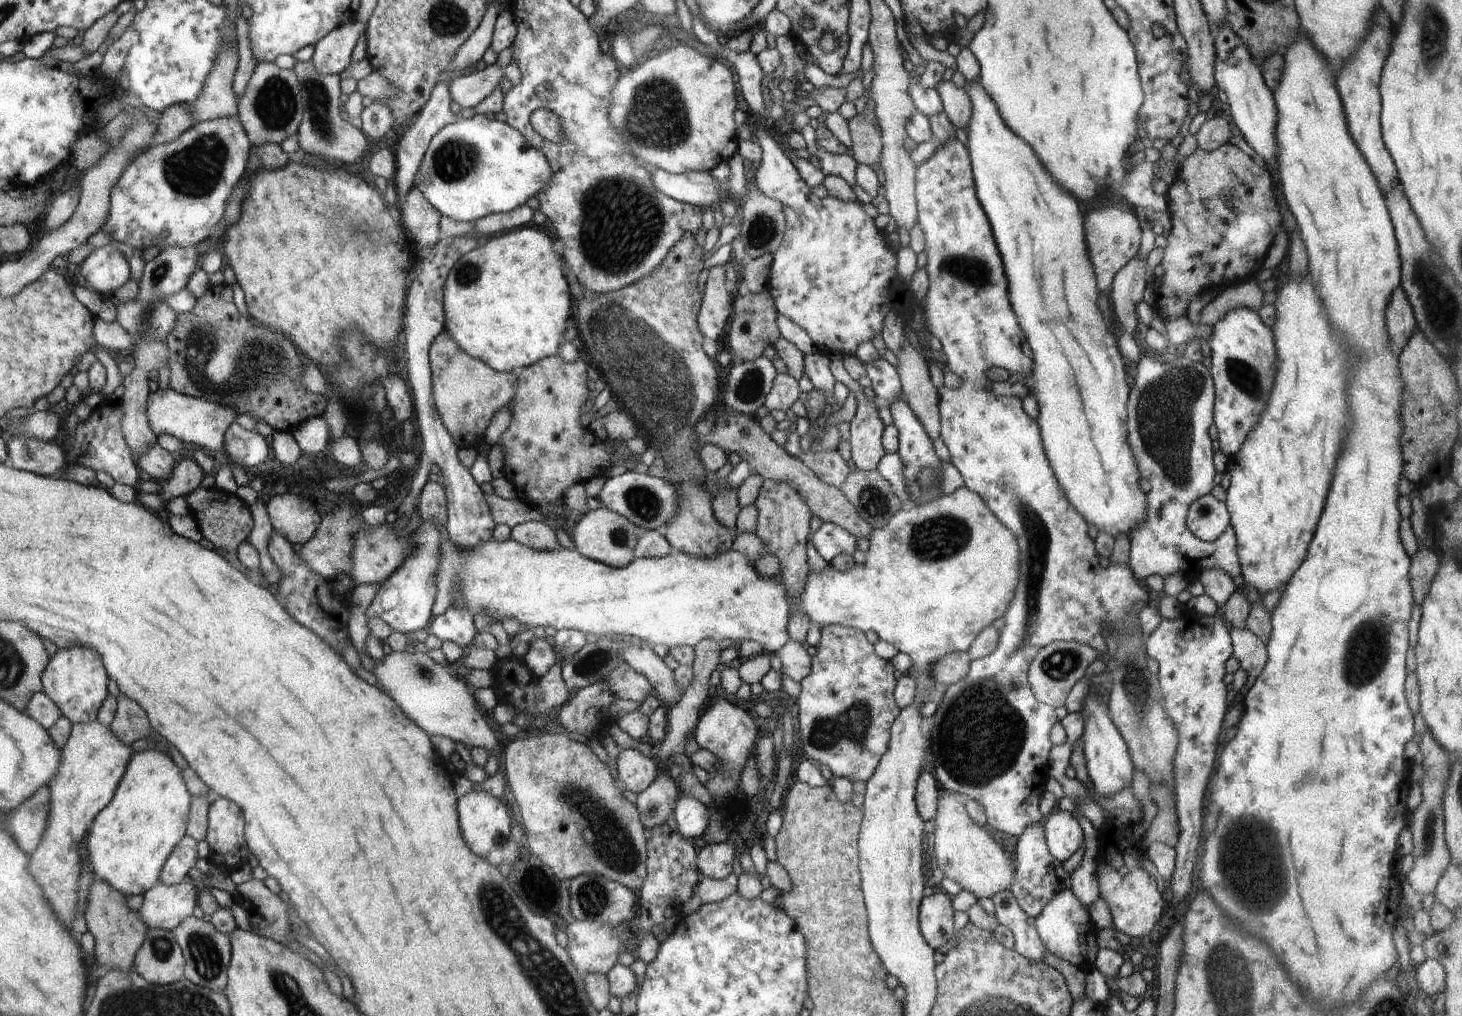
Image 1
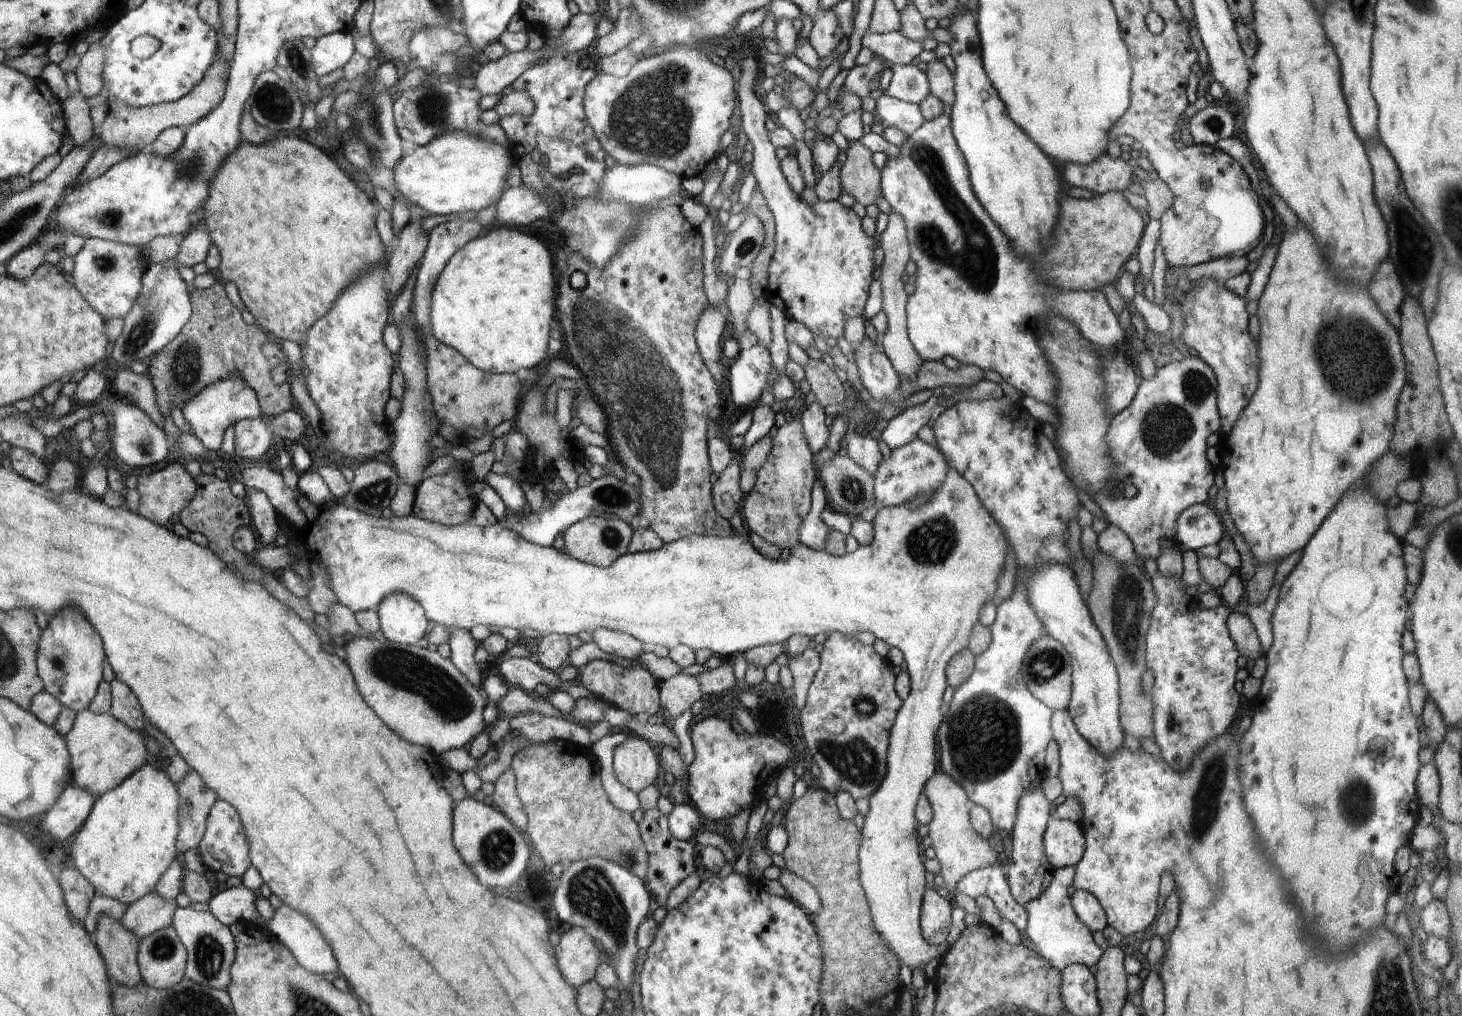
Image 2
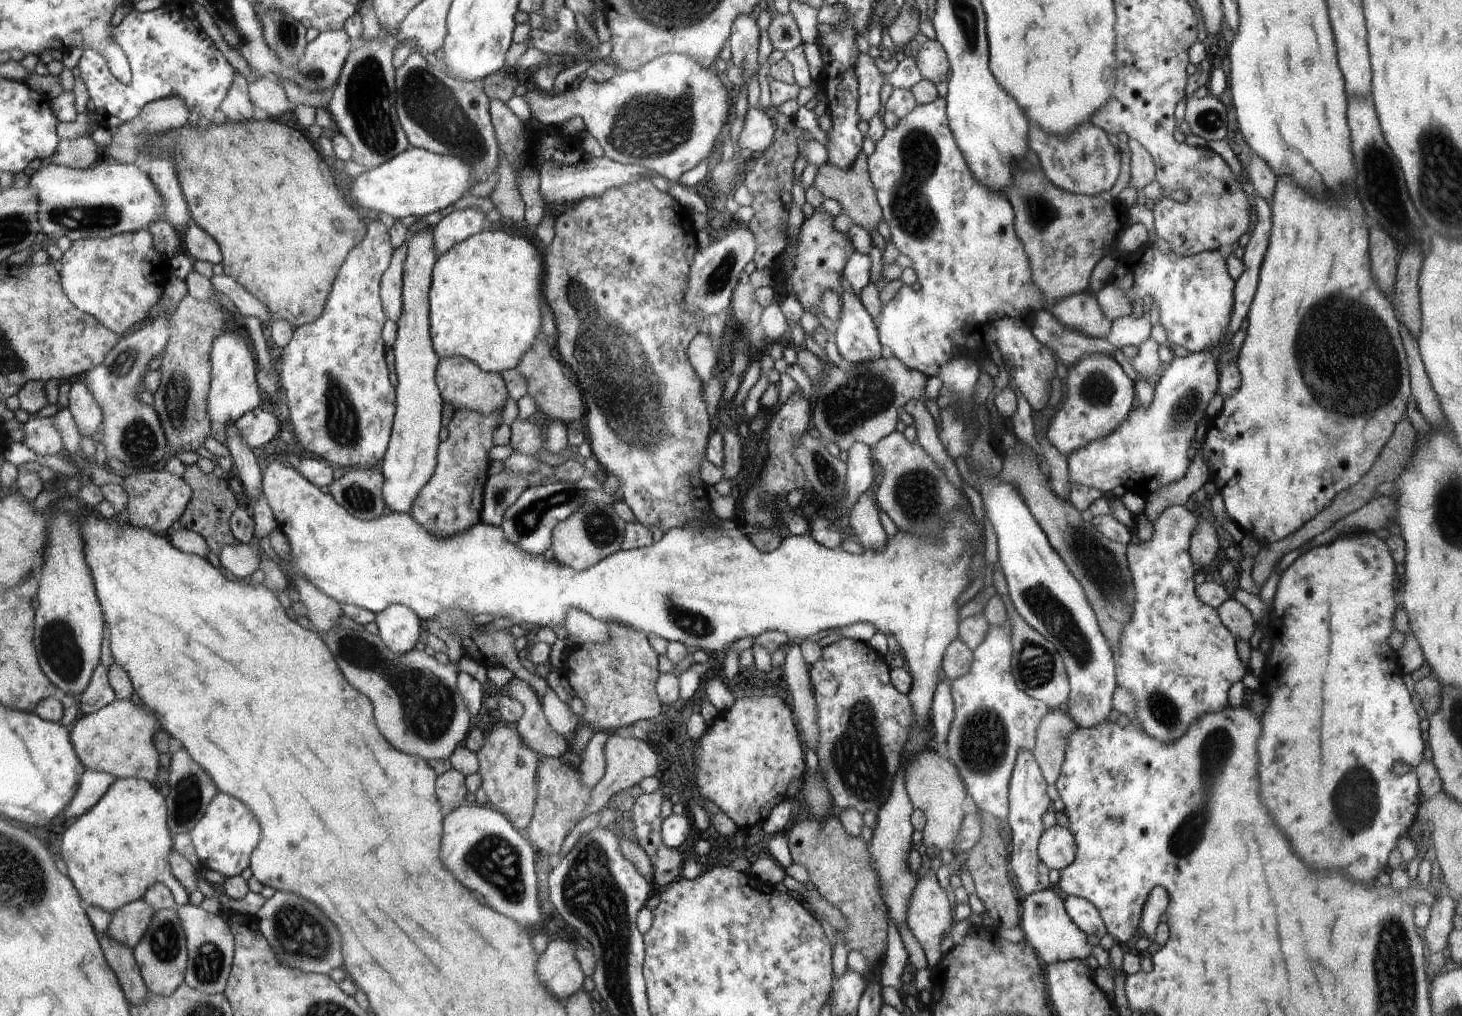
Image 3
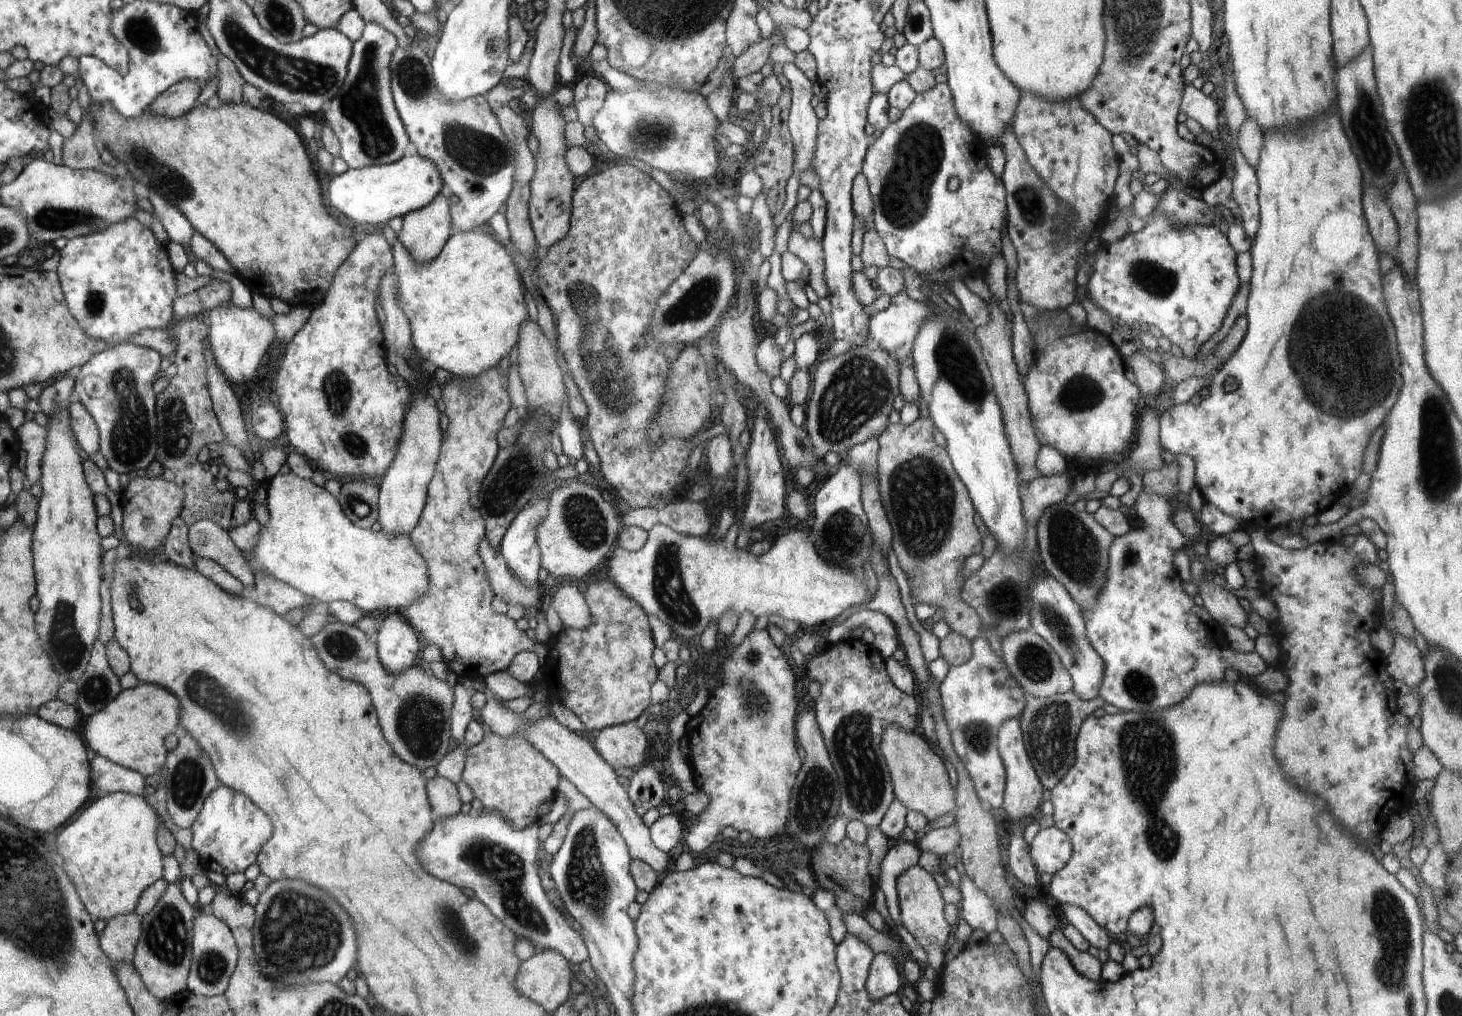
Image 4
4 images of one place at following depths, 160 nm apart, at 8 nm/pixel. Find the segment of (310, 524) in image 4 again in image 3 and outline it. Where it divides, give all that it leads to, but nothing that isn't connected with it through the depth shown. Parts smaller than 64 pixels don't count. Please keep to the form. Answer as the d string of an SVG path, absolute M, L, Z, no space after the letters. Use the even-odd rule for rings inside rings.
M274 460L267 467L264 472L262 490L267 498L267 503L272 509L273 516L277 520L279 529L284 533L284 536L288 539L289 545L291 546L291 555L293 558L293 564L288 567L277 554L270 554L272 560L276 560L276 564L280 564L282 570L288 574L288 577L294 573L302 575L308 582L317 586L326 596L333 598L338 602L339 605L354 605L377 615L382 612L387 606L391 604L403 604L408 608L411 608L423 622L434 619L437 615L440 615L442 611L450 611L451 609L459 609L463 613L467 613L470 617L474 617L477 614L492 614L492 616L512 619L512 624L520 625L528 624L529 628L537 631L541 628L554 628L556 626L564 626L568 611L571 609L578 609L582 612L590 613L595 619L601 620L605 623L616 623L622 626L626 626L628 629L634 629L644 636L656 635L660 638L670 641L678 641L685 644L688 650L701 649L708 654L720 655L720 652L727 651L729 646L734 644L740 638L752 638L757 637L762 633L768 631L778 631L787 634L791 641L801 641L809 639L810 636L818 634L820 630L830 630L831 628L842 628L850 626L854 623L868 623L873 624L877 628L878 633L892 637L902 648L902 655L905 659L905 667L912 677L912 684L910 692L908 692L908 698L911 702L913 710L914 724L909 730L907 741L904 743L899 767L897 773L894 775L892 781L890 794L886 798L886 802L877 810L877 819L875 827L873 828L872 840L868 842L869 855L871 858L871 867L877 876L879 882L879 895L881 896L882 902L885 904L887 910L887 916L894 923L894 926L899 930L904 929L907 926L907 910L909 907L910 899L913 898L914 889L917 887L918 875L911 869L909 863L909 856L913 847L912 834L914 834L913 826L911 823L911 816L913 813L913 804L906 792L905 787L905 767L909 764L909 757L913 757L920 751L929 749L930 746L930 732L927 726L931 720L932 714L932 699L936 692L937 686L941 681L938 677L938 670L943 666L943 658L945 657L946 649L950 643L953 643L959 638L958 629L960 619L958 618L958 610L961 606L958 605L957 600L966 592L966 588L972 583L968 574L972 572L972 558L978 550L982 541L983 530L980 529L978 521L976 521L973 513L972 515L964 507L956 507L949 514L949 521L943 528L943 531L939 532L939 535L928 535L928 536L916 536L912 533L897 531L894 536L887 537L886 546L879 551L875 550L862 550L860 548L850 549L841 547L838 549L829 549L821 544L818 544L811 535L796 536L790 535L782 541L782 544L771 553L765 553L759 551L758 548L751 543L751 540L740 531L740 525L736 529L724 530L691 530L691 528L678 528L670 529L668 532L661 534L652 546L639 549L630 549L629 551L618 551L613 555L607 556L604 560L598 562L594 566L587 568L583 571L574 570L572 567L563 565L556 560L548 561L544 555L533 555L532 553L522 550L517 547L516 544L512 544L510 540L506 538L503 528L489 525L482 522L477 522L473 527L467 528L464 532L459 532L457 535L449 537L439 537L429 533L414 517L408 513L397 513L392 511L388 515L382 515L377 519L369 521L360 520L351 514L348 514L342 506L340 506L334 497L330 494L324 494L321 488L318 488L314 483L306 480L296 469L293 467L286 467L282 463Z

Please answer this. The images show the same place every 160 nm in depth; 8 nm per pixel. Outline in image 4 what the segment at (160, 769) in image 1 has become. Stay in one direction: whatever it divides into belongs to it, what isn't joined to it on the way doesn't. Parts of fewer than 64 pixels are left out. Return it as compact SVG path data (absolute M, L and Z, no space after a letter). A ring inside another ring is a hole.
M116 791L102 795L100 798L90 802L86 809L80 811L78 818L72 820L72 822L66 825L66 828L60 832L60 836L58 836L58 842L56 842L56 844L58 844L60 858L62 858L64 862L64 872L66 872L66 874L68 874L68 878L72 880L72 884L74 884L74 888L76 888L76 892L78 892L78 896L80 896L82 904L85 906L85 909L90 913L90 916L94 918L94 920L100 919L109 921L115 916L122 916L130 914L131 912L135 912L135 908L138 904L138 901L140 900L141 894L151 884L154 884L157 880L163 878L163 854L158 848L156 836L159 827L159 820L157 819L157 816L158 814L156 810L150 807L142 795L137 795L136 793L131 793L128 791Z

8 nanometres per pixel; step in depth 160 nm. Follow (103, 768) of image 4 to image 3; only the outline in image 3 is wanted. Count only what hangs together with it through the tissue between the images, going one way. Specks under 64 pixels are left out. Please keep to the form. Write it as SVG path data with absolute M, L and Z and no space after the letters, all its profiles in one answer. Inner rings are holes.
M86 769L81 776L73 799L61 812L62 816L68 820L68 818L80 818L86 814L104 796L108 787L115 780L110 774Z

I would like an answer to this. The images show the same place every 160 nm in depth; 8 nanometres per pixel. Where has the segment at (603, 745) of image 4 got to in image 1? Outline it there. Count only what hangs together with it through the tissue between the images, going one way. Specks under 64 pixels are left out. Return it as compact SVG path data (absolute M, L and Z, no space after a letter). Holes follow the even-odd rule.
M620 749L616 766L620 783L624 784L627 792L633 797L646 790L654 782L658 772L655 757L647 758L636 749Z

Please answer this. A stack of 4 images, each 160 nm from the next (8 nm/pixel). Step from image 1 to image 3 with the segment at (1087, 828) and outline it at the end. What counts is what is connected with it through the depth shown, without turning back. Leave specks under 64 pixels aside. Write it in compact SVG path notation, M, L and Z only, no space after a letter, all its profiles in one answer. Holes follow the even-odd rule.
M1067 895L1064 896L1064 904L1071 921L1077 924L1082 932L1099 937L1107 933L1105 922L1092 902L1082 897Z

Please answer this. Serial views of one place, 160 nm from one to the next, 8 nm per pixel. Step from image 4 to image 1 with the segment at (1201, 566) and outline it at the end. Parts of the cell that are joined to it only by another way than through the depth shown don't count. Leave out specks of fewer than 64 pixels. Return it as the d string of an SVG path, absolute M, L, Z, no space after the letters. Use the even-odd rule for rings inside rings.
M1230 628L1233 657L1240 662L1240 669L1247 676L1258 678L1267 663L1267 644L1263 643L1250 629Z

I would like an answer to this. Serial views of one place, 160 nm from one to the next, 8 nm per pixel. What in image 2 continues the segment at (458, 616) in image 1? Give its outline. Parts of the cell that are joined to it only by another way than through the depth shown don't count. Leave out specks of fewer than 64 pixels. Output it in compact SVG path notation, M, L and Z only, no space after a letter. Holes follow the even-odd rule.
M448 627L447 631L449 632L447 645L451 648L450 660L475 688L479 689L480 669L474 661L477 640L472 637L468 629Z

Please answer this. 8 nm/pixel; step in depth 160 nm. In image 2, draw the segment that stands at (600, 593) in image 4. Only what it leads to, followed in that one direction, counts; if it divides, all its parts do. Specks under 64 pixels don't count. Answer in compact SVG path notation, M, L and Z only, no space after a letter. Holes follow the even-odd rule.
M595 659L581 667L581 686L589 690L592 695L596 695L612 706L629 712L629 714L638 714L639 717L642 714L656 714L661 707L659 697L660 682L650 674L650 669L647 665L642 667L642 662L639 663L640 665L632 666L632 668L625 668L604 660Z

